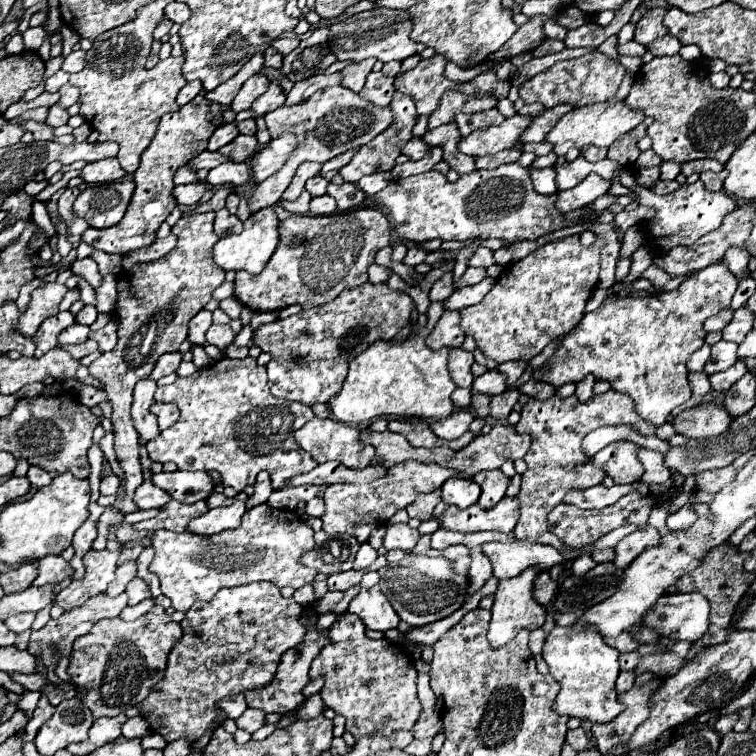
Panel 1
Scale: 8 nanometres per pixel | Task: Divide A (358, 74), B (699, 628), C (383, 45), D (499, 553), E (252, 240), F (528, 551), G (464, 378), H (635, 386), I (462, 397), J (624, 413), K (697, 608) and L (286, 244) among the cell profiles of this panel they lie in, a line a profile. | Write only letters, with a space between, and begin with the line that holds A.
A
B K
C
D F
E
G
H
I
J
L

